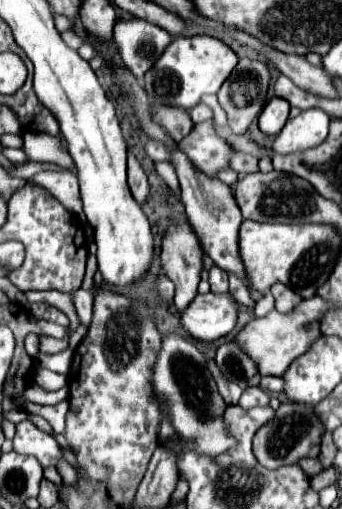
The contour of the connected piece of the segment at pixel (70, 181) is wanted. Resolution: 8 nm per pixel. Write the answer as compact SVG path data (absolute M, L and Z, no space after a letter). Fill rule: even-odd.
M41 171L37 175L33 175L29 179L29 183L39 185L43 189L47 189L51 195L55 195L67 209L71 209L81 221L83 211L81 211L81 199L79 199L79 185L77 185L77 177L69 171Z

